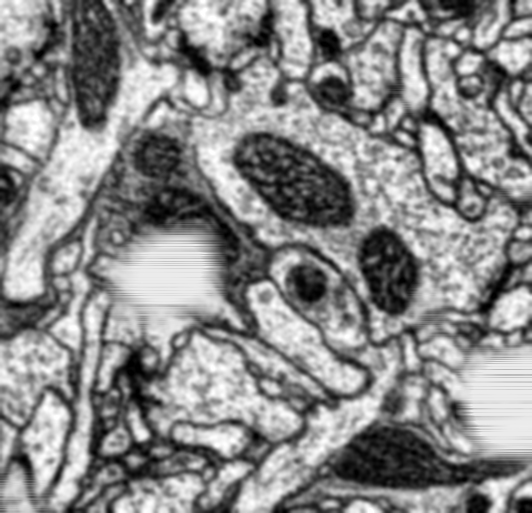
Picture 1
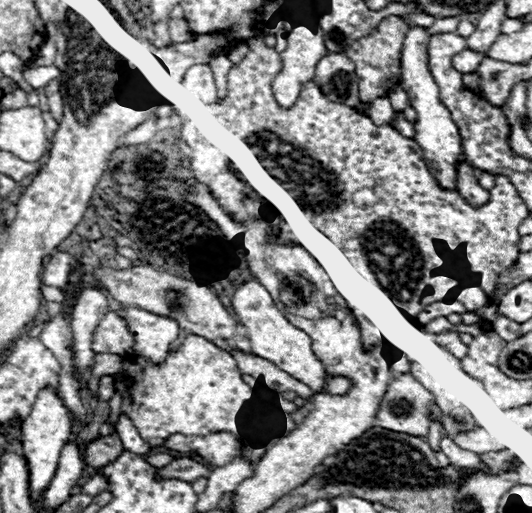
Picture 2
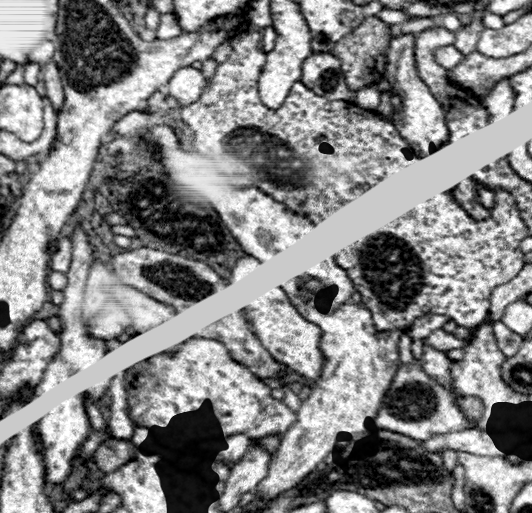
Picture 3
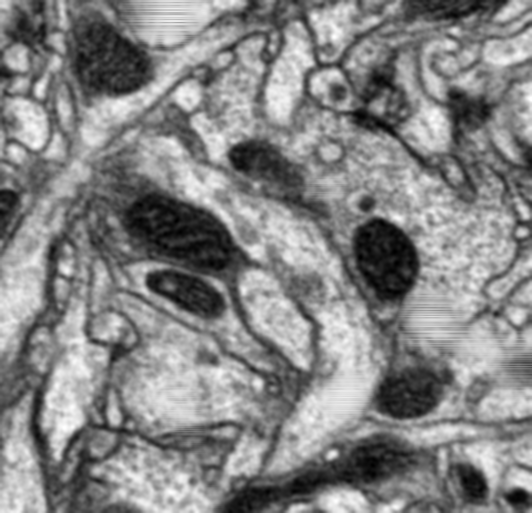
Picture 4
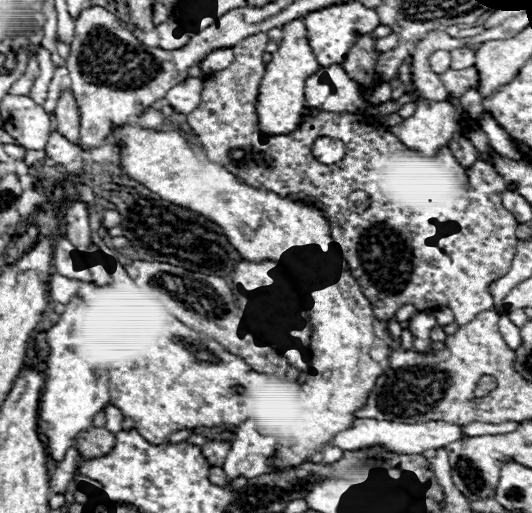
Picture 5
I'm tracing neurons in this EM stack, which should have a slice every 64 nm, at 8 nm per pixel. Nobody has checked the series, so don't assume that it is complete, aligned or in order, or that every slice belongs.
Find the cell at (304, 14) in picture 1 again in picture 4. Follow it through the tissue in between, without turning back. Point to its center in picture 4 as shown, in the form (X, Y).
(284, 88)

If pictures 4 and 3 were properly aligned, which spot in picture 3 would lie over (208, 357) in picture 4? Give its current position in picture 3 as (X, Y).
(214, 367)

